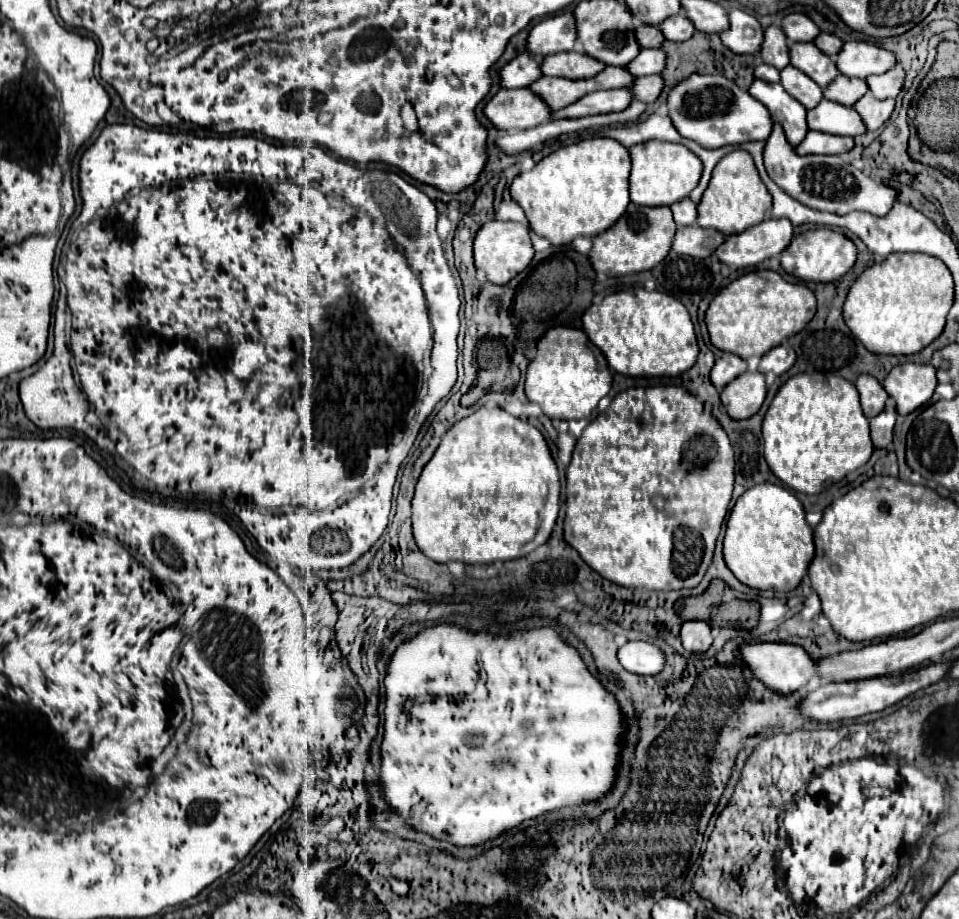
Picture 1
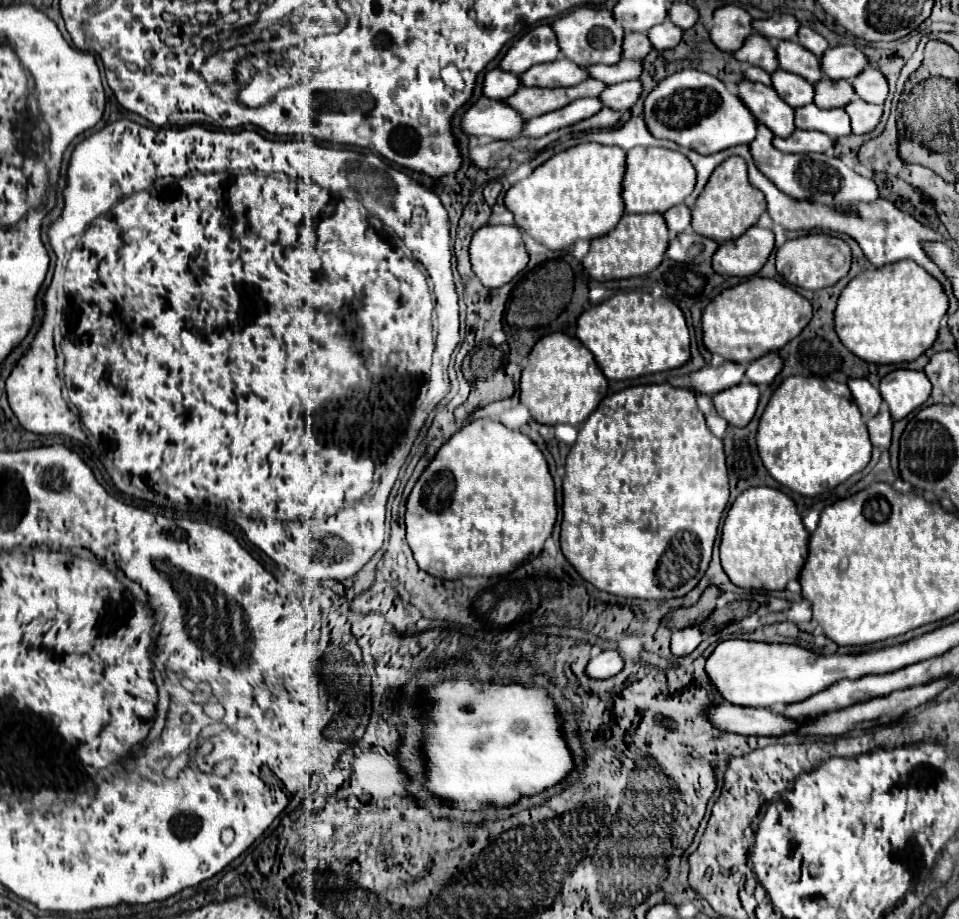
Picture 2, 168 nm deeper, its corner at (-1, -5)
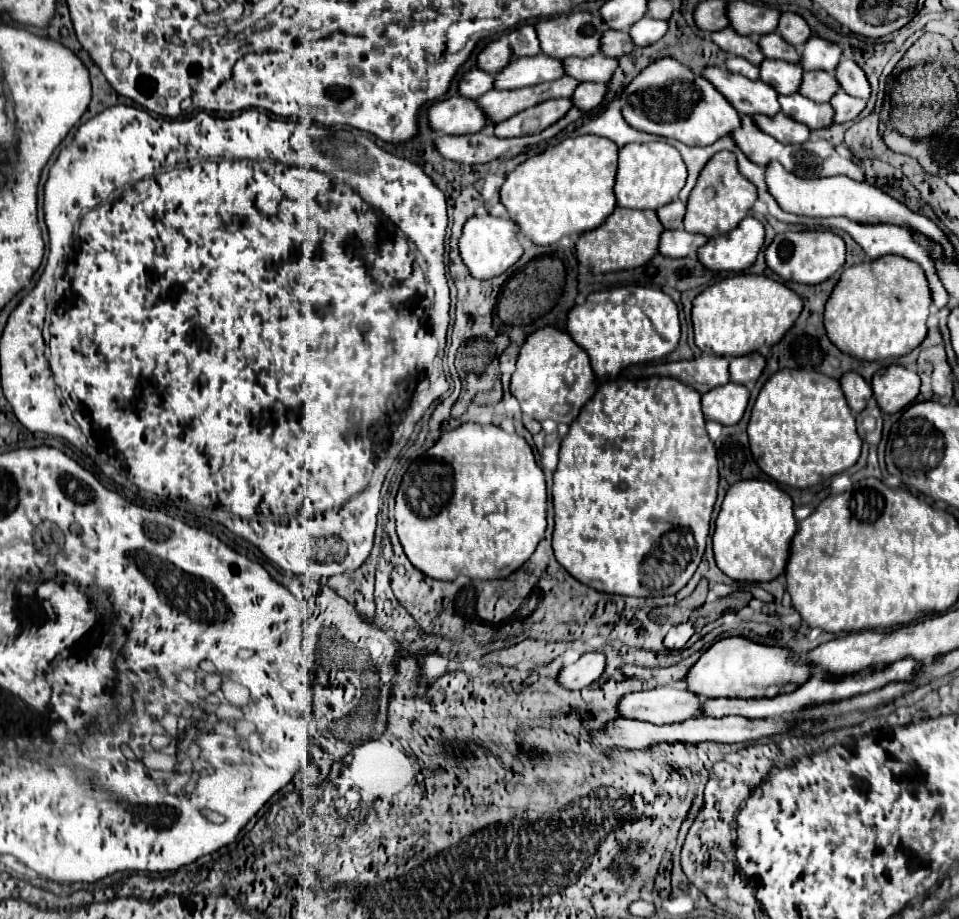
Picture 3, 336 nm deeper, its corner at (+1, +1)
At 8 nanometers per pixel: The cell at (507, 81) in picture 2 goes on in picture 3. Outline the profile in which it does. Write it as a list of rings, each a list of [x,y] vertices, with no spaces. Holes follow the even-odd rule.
[[[474,68],[470,72],[464,74],[464,78],[460,80],[460,88],[458,92],[466,98],[480,98],[482,94],[486,94],[486,90],[492,90],[494,88],[494,76],[492,74],[486,74],[484,70],[480,68]]]

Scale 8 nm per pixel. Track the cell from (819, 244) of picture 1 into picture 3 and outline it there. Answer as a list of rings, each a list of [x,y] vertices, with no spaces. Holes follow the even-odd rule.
[[[806,230],[806,232],[784,232],[776,234],[774,242],[764,252],[766,264],[782,278],[800,284],[820,284],[828,280],[836,270],[844,266],[846,244],[832,230]]]

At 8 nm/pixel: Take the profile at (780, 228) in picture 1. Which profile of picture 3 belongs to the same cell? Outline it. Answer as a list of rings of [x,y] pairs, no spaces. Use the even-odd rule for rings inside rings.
[[[746,216],[736,230],[710,238],[708,244],[698,250],[698,256],[708,270],[742,272],[756,262],[762,246],[764,226],[756,218]]]

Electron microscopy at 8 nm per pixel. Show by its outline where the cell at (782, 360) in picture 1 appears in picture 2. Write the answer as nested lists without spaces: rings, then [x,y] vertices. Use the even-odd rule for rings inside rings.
[[[768,352],[766,356],[750,362],[750,366],[746,368],[746,378],[752,384],[770,384],[776,374],[782,370],[782,360],[778,352]]]

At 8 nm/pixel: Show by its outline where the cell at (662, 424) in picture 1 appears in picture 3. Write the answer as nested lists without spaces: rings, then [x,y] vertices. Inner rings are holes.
[[[662,376],[602,382],[562,440],[552,486],[556,560],[576,580],[598,592],[640,598],[676,594],[702,560],[718,482],[716,446],[704,428],[700,394],[694,388]]]

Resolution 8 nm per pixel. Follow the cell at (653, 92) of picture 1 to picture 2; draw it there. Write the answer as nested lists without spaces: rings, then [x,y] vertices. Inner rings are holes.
[[[630,80],[630,82],[622,82],[622,84],[614,84],[614,86],[606,86],[604,92],[598,96],[598,100],[602,102],[602,106],[624,112],[628,108],[634,106],[634,102],[638,100],[642,88],[638,80]]]

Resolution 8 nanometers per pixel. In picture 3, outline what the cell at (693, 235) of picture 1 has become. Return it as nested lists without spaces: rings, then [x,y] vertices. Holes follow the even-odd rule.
[[[682,228],[678,230],[664,230],[660,240],[660,252],[670,258],[684,258],[690,252],[696,252],[708,242],[704,234],[690,234]]]

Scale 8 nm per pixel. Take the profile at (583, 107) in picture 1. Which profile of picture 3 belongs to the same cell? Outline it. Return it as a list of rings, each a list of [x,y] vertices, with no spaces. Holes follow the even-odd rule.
[[[560,98],[560,100],[546,100],[530,110],[522,110],[522,114],[516,114],[514,118],[508,118],[506,122],[500,122],[494,126],[494,134],[498,138],[510,138],[510,136],[530,136],[540,134],[544,128],[558,122],[566,112],[572,108],[572,98]]]

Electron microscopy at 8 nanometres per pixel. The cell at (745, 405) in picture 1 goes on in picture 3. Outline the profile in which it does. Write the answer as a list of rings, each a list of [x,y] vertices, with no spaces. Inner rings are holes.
[[[728,382],[726,386],[718,386],[706,394],[702,394],[702,412],[706,418],[716,420],[724,426],[738,424],[748,406],[750,390],[742,384]]]

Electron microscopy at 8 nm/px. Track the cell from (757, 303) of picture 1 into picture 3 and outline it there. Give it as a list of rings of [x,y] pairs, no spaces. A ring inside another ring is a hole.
[[[738,274],[708,286],[694,298],[694,342],[702,352],[712,350],[716,356],[742,356],[782,340],[782,334],[790,330],[800,312],[802,298],[782,282],[766,276]]]

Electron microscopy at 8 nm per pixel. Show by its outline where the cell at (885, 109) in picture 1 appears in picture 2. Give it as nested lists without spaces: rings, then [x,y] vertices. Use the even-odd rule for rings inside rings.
[[[854,98],[852,102],[848,102],[844,106],[844,110],[852,120],[852,132],[854,134],[872,132],[878,126],[880,116],[882,116],[882,106],[868,104],[868,102],[860,100],[860,98]]]

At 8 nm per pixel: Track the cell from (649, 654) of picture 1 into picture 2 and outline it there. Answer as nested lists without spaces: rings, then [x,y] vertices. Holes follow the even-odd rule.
[[[606,650],[588,662],[586,676],[594,680],[604,680],[616,676],[622,668],[624,668],[624,660],[620,658],[620,654],[616,650]]]

